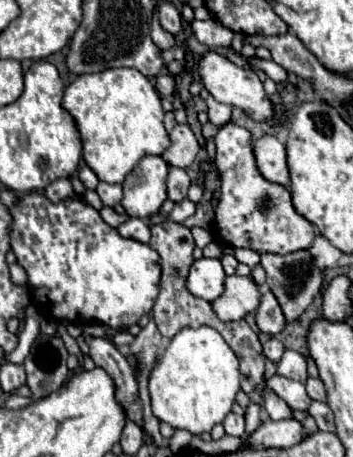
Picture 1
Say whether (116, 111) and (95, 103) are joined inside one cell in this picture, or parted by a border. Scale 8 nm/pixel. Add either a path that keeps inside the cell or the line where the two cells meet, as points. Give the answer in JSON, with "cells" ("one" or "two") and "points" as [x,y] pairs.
{"cells":"one","points":[[106,108]]}

